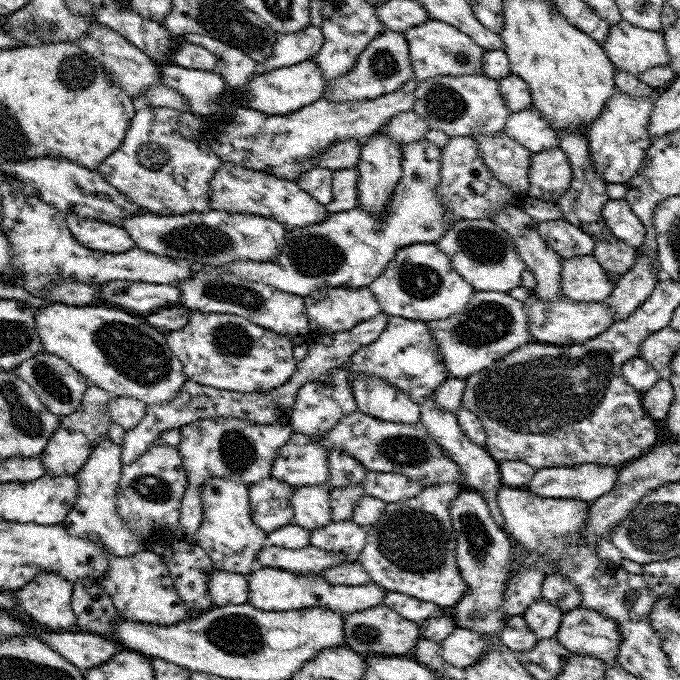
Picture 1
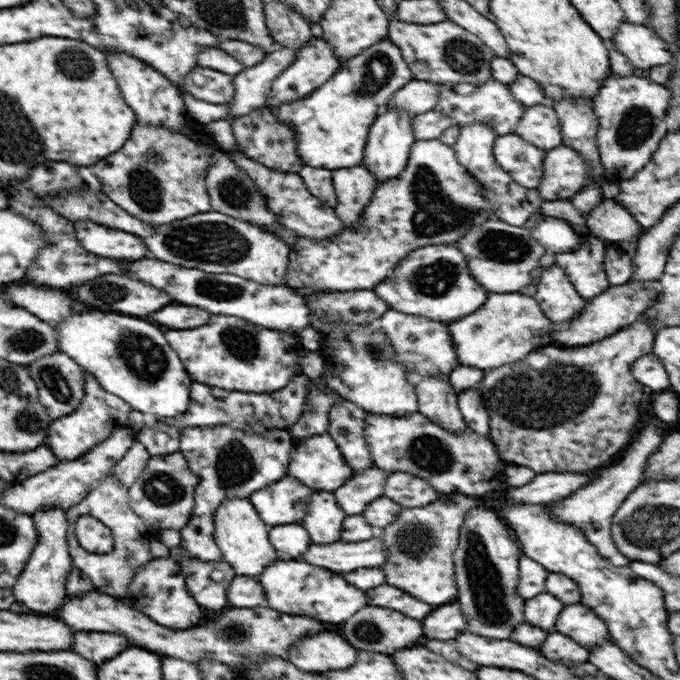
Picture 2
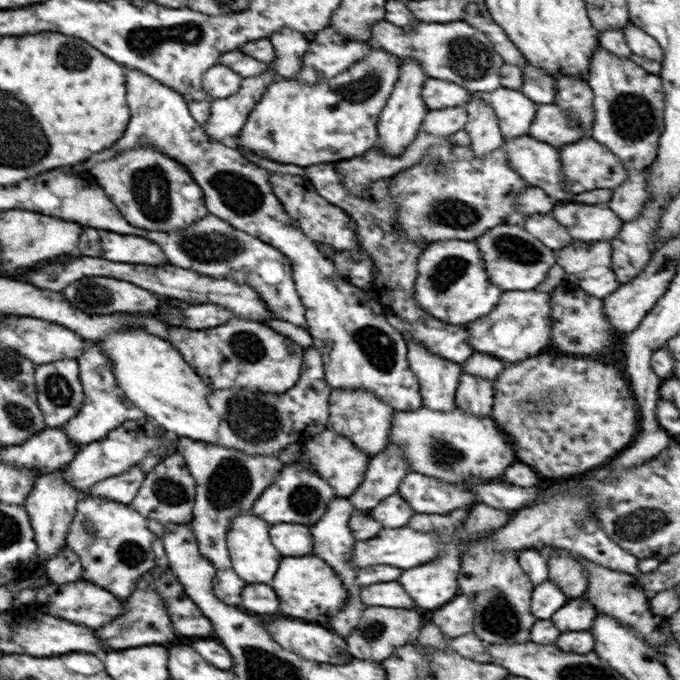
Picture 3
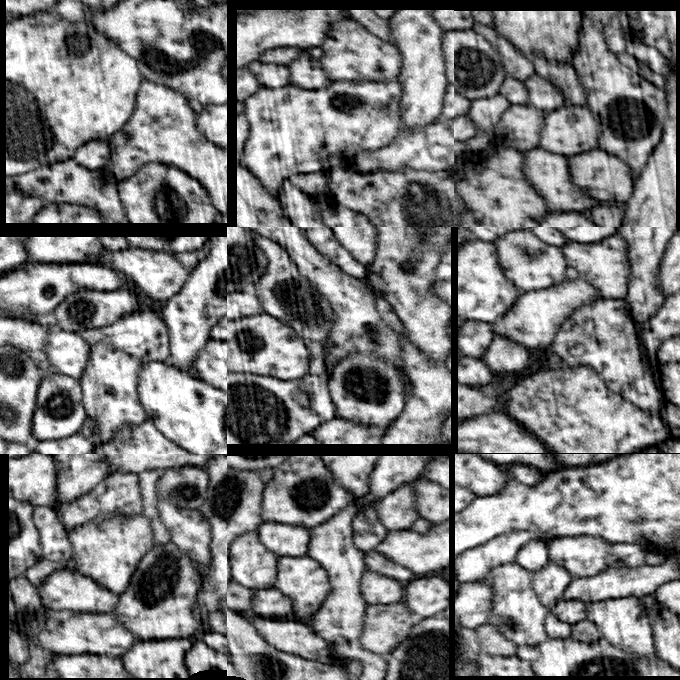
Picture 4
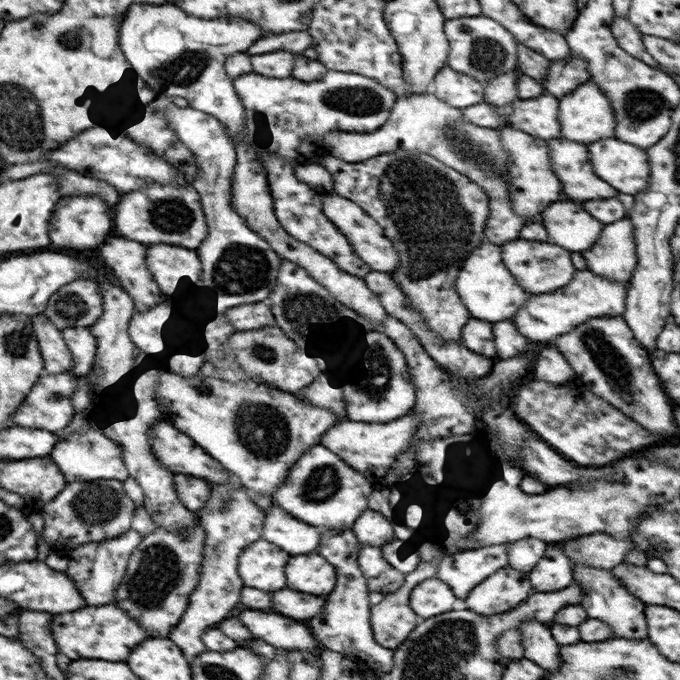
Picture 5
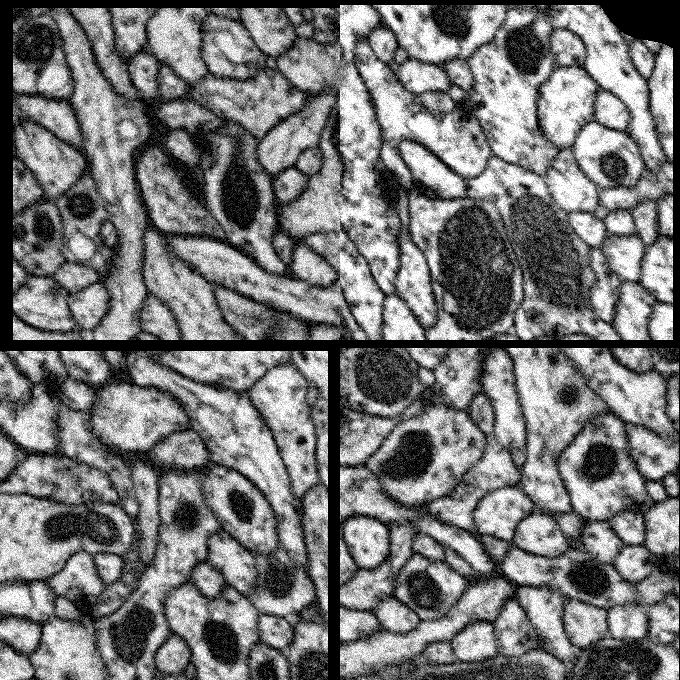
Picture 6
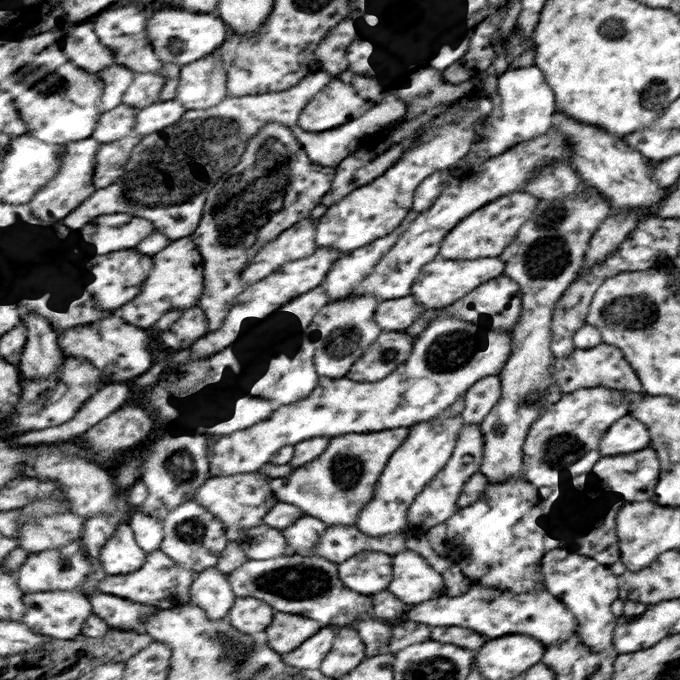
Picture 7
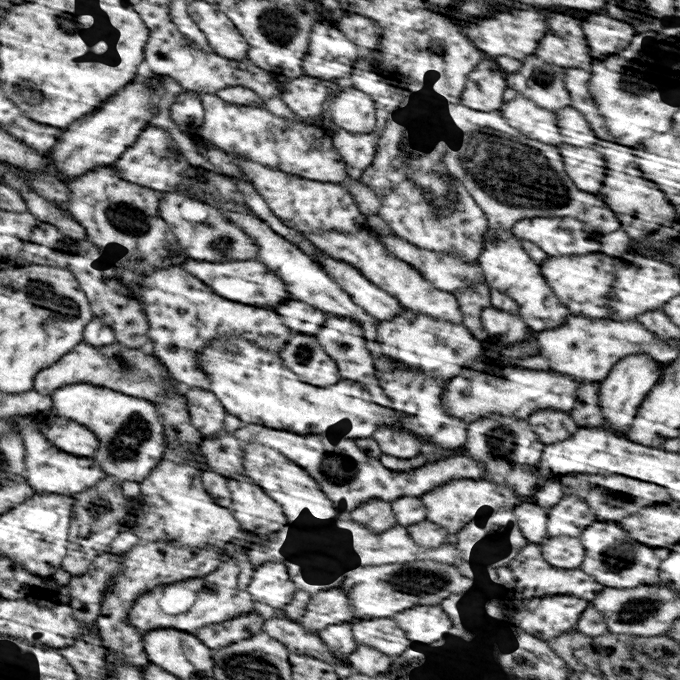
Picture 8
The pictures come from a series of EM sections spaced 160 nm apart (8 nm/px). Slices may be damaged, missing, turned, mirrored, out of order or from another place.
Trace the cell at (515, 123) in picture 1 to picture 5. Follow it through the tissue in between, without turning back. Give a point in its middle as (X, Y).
(585, 115)

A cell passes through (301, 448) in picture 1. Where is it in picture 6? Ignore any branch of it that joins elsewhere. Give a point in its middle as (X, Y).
(655, 456)

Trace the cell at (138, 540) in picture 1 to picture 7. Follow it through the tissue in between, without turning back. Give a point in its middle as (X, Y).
(586, 588)

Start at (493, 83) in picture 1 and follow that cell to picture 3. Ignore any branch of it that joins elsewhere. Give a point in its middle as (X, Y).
(515, 113)

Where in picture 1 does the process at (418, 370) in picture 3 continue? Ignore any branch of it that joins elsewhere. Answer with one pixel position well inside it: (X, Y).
(481, 472)

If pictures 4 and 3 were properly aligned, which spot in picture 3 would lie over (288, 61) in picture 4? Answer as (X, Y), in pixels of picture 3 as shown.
(278, 51)

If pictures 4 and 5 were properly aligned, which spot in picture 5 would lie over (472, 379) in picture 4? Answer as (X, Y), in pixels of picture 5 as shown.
(468, 380)

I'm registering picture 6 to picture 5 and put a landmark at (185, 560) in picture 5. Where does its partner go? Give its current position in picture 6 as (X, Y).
(435, 464)

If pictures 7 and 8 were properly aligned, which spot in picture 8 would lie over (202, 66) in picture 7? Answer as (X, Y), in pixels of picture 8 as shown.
(477, 66)

